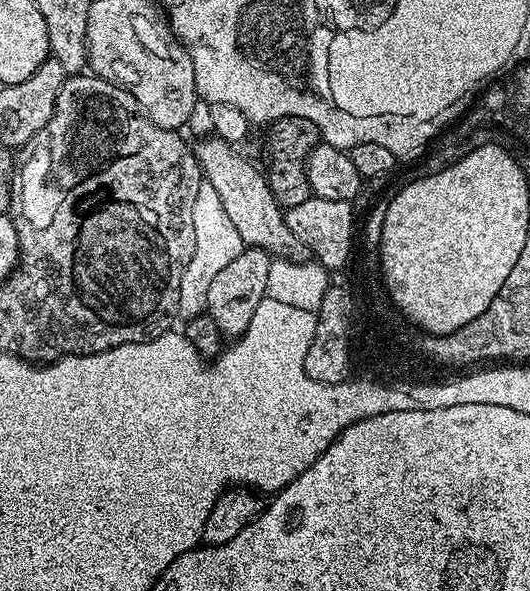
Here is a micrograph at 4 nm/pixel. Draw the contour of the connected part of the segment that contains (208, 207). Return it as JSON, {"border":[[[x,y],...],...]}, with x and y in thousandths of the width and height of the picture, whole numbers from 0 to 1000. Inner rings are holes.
{"border":[[[379,308],[375,328],[368,332],[368,354],[360,354],[360,369],[368,372],[368,428],[360,428],[360,442],[353,442],[353,455],[345,455],[345,475],[338,475],[336,535],[343,541],[366,540],[372,533],[389,531],[391,496],[398,491],[398,475],[434,442],[443,442],[458,421],[451,393],[421,355],[421,340],[413,340],[413,327],[398,311]]]}

